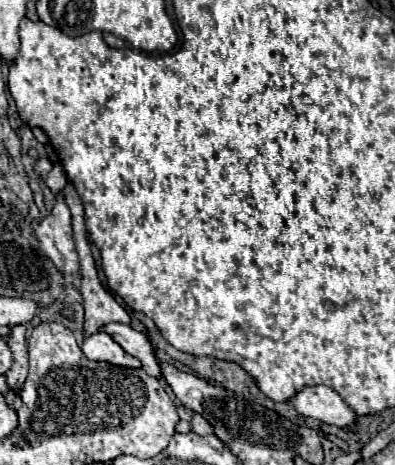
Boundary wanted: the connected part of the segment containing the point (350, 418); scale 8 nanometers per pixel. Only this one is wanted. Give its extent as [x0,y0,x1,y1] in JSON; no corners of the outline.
[292,386,356,426]

